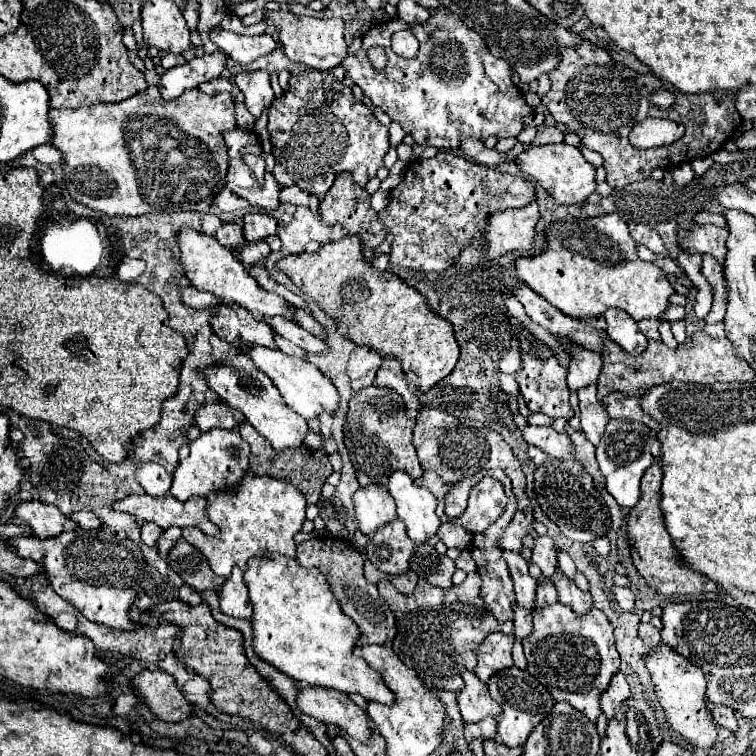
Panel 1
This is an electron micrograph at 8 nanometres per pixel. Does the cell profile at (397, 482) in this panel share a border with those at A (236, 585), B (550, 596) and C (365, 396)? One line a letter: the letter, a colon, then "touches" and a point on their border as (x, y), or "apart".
A: apart
B: apart
C: touches (402, 471)

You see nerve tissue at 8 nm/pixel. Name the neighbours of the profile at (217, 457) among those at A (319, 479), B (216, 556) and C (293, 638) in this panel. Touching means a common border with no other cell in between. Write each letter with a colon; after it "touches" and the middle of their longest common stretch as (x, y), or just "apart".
A: touches (246, 443)
B: touches (228, 487)
C: apart

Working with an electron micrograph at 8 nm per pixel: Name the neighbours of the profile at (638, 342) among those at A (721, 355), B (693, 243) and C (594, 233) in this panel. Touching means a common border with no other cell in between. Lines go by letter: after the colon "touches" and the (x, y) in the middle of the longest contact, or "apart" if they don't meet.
A: touches (624, 349)
B: apart
C: touches (624, 311)

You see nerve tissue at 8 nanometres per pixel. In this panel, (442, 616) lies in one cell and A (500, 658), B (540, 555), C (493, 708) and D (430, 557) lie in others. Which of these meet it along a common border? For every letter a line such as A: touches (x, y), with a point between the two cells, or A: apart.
A: touches (483, 639)
B: apart
C: touches (462, 678)
D: touches (434, 585)

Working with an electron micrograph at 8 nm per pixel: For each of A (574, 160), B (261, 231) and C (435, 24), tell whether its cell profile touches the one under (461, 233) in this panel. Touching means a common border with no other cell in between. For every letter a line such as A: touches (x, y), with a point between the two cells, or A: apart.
A: touches (528, 177)
B: apart
C: touches (448, 149)

